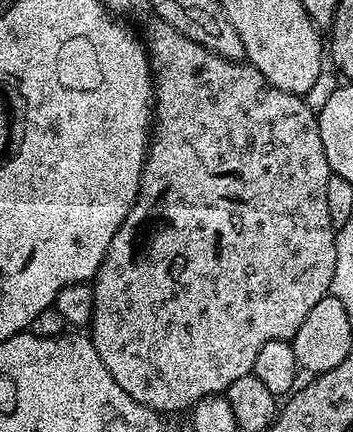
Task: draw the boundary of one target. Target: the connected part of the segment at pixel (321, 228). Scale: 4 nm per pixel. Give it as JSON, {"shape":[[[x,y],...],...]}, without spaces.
{"shape":[[[154,17],[145,26],[143,41],[149,56],[149,69],[153,75],[155,105],[151,123],[149,150],[145,153],[145,167],[141,173],[141,187],[131,212],[123,220],[119,232],[111,240],[97,277],[92,279],[93,314],[91,341],[99,360],[107,364],[107,372],[139,404],[162,415],[173,414],[176,410],[188,411],[203,396],[224,394],[225,389],[239,376],[253,373],[255,356],[263,344],[271,340],[292,340],[299,332],[299,324],[307,320],[307,312],[319,304],[333,289],[337,236],[327,216],[327,180],[330,176],[327,152],[323,152],[323,140],[319,137],[319,124],[314,107],[305,103],[300,94],[283,92],[275,88],[248,62],[232,62],[212,54],[203,44],[183,36],[171,24]]]}

